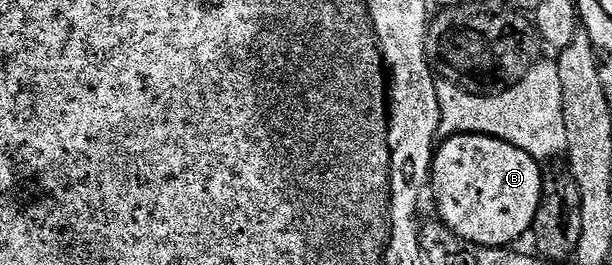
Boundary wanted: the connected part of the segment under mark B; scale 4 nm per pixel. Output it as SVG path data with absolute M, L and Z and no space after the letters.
M459 134L443 139L432 160L431 185L436 185L436 210L439 221L448 226L462 241L473 246L511 247L523 234L527 235L536 219L540 193L545 175L540 174L541 163L529 156L522 146L511 146L488 134Z

